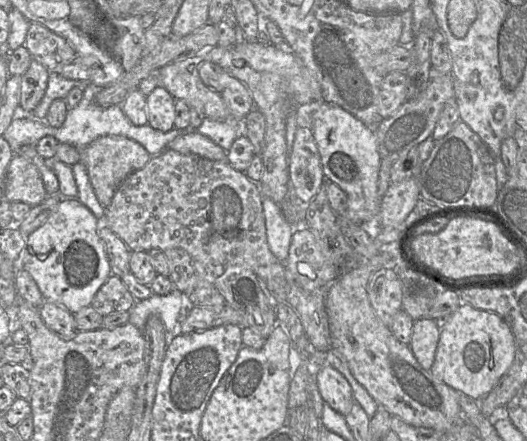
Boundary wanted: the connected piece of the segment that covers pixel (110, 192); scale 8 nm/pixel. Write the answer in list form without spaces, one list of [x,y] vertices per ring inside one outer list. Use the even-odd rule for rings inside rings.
[[[121,136],[100,137],[83,149],[59,143],[55,153],[55,158],[66,165],[73,166],[82,162],[86,166],[97,200],[104,208],[111,204],[113,196],[123,180],[131,173],[145,167],[151,157],[142,145]]]

